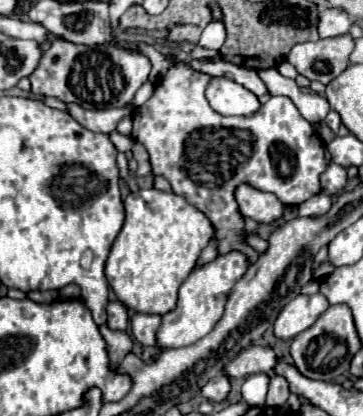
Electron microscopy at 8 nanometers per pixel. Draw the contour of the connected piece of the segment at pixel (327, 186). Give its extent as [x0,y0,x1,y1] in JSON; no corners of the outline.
[321,164,347,196]

